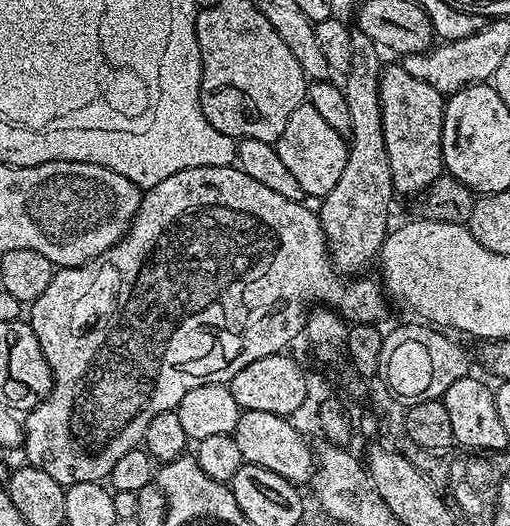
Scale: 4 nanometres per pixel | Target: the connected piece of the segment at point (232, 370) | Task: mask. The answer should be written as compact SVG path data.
M234 164L185 168L181 172L173 172L173 176L161 180L161 184L143 194L131 227L122 240L113 244L113 248L101 252L101 256L80 266L56 269L45 292L41 292L41 296L37 296L37 300L29 306L31 327L51 369L51 394L41 404L26 411L21 447L22 453L27 453L26 465L41 468L41 472L53 476L53 480L57 480L65 488L73 484L103 482L110 479L117 460L121 460L125 452L136 449L142 443L145 428L149 428L149 420L153 420L153 416L161 416L161 412L174 410L181 404L181 396L185 396L185 392L193 392L193 388L201 388L201 384L230 383L231 378L237 376L241 368L245 368L245 364L253 364L253 360L261 360L261 356L273 356L286 351L287 345L303 334L307 315L316 304L336 310L351 324L378 323L378 318L387 310L388 299L385 297L384 287L376 279L375 283L371 278L363 278L367 276L350 278L335 269L335 265L331 263L331 251L327 248L327 237L319 223L319 215L312 207L310 210L303 205L302 201L285 200L285 196L265 188L265 184L253 180L253 176L245 176L245 172L241 172Z

